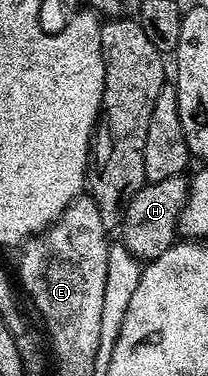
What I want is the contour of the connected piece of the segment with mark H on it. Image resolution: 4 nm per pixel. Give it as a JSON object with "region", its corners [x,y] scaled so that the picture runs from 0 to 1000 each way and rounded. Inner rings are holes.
{"region":[[[899,468],[822,471],[774,481],[712,481],[644,519],[644,529],[615,535],[615,551],[596,561],[587,612],[596,630],[587,649],[630,668],[683,699],[760,689],[779,668],[798,668],[822,652],[846,649],[856,622],[856,582],[875,572],[875,551],[894,551],[904,527]]]}

